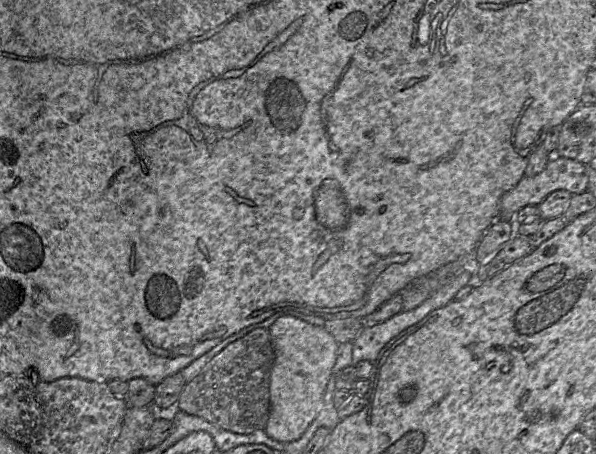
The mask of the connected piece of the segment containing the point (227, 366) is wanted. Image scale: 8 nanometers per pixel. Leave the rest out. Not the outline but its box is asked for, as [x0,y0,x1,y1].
[175,329,274,434]

